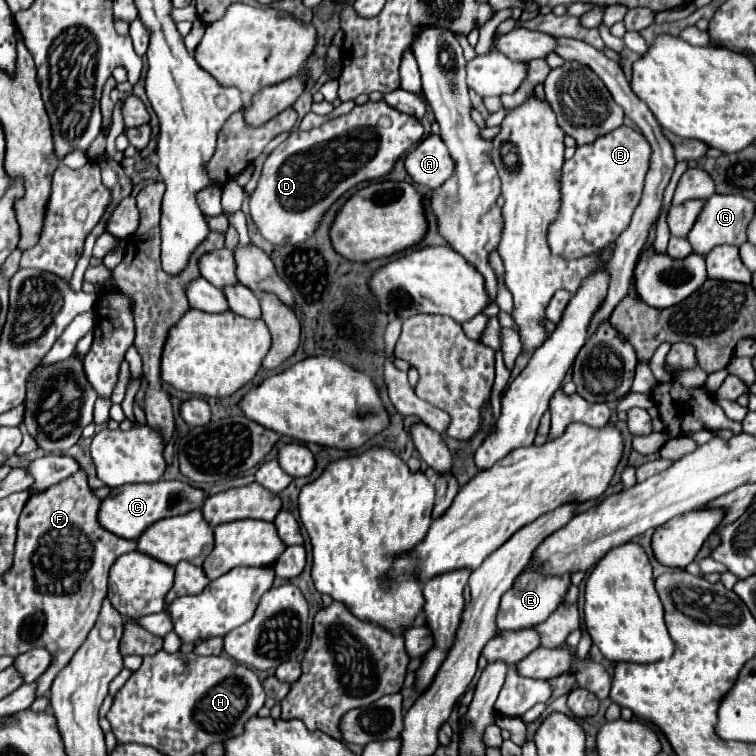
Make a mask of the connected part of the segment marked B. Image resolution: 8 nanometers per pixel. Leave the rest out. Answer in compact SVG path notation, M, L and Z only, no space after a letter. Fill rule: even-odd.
M626 125L598 137L594 143L576 147L576 155L564 161L560 169L560 209L554 223L548 227L548 245L552 253L560 255L562 259L580 259L618 239L618 235L626 229L626 223L630 223L630 215L638 205L638 195L642 195L648 163L650 143L646 143L646 137L638 129Z

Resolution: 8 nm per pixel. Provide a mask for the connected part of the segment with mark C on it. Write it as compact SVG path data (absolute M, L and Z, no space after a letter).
M154 481L154 483L132 483L126 487L116 487L112 493L102 501L98 521L102 527L112 531L124 539L138 539L150 525L160 519L186 515L194 509L200 509L206 501L206 491L192 487L184 481Z

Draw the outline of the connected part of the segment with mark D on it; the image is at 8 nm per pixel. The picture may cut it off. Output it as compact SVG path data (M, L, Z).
M386 101L378 103L364 103L356 105L348 115L340 115L332 121L326 121L324 125L310 129L310 131L300 131L294 129L290 137L280 143L266 159L262 167L262 175L258 179L256 189L248 195L248 205L250 205L250 219L254 221L256 229L260 235L270 241L272 245L296 245L306 239L310 239L320 223L326 211L352 187L364 181L376 181L384 179L396 165L396 161L414 145L420 143L424 135L424 129L420 121L412 115L400 113L398 109L390 107Z

